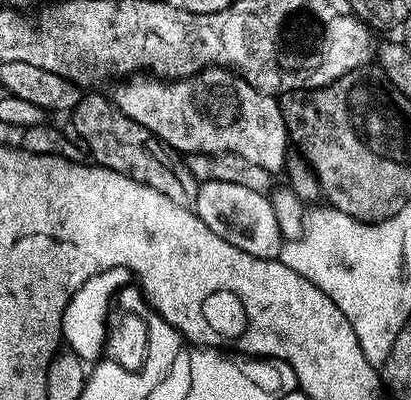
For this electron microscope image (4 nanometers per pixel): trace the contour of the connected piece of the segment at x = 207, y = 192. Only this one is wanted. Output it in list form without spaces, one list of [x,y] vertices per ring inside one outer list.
[[[202,182],[197,188],[195,209],[199,220],[203,220],[215,236],[223,236],[227,244],[235,244],[235,248],[260,258],[277,258],[280,255],[283,239],[279,232],[279,220],[272,201],[266,195],[251,192],[251,188],[242,188],[240,184]]]

